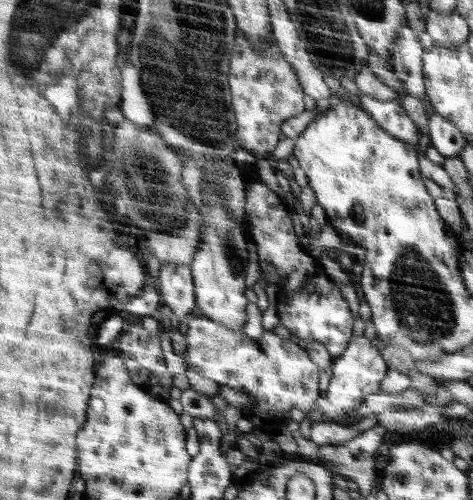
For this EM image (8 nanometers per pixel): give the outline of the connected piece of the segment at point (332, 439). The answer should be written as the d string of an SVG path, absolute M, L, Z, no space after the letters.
M374 413L352 426L343 426L332 421L316 421L311 425L310 440L314 441L317 446L338 446L346 444L346 441L360 436L362 432L378 424L377 414Z

